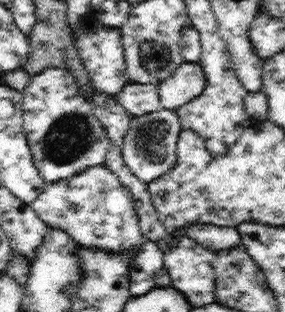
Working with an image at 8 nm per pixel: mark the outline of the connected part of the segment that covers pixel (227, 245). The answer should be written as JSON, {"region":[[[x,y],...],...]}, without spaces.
{"region":[[[195,224],[191,228],[181,228],[174,235],[190,237],[199,245],[218,252],[242,246],[239,232],[236,228],[221,227],[213,224]]]}

